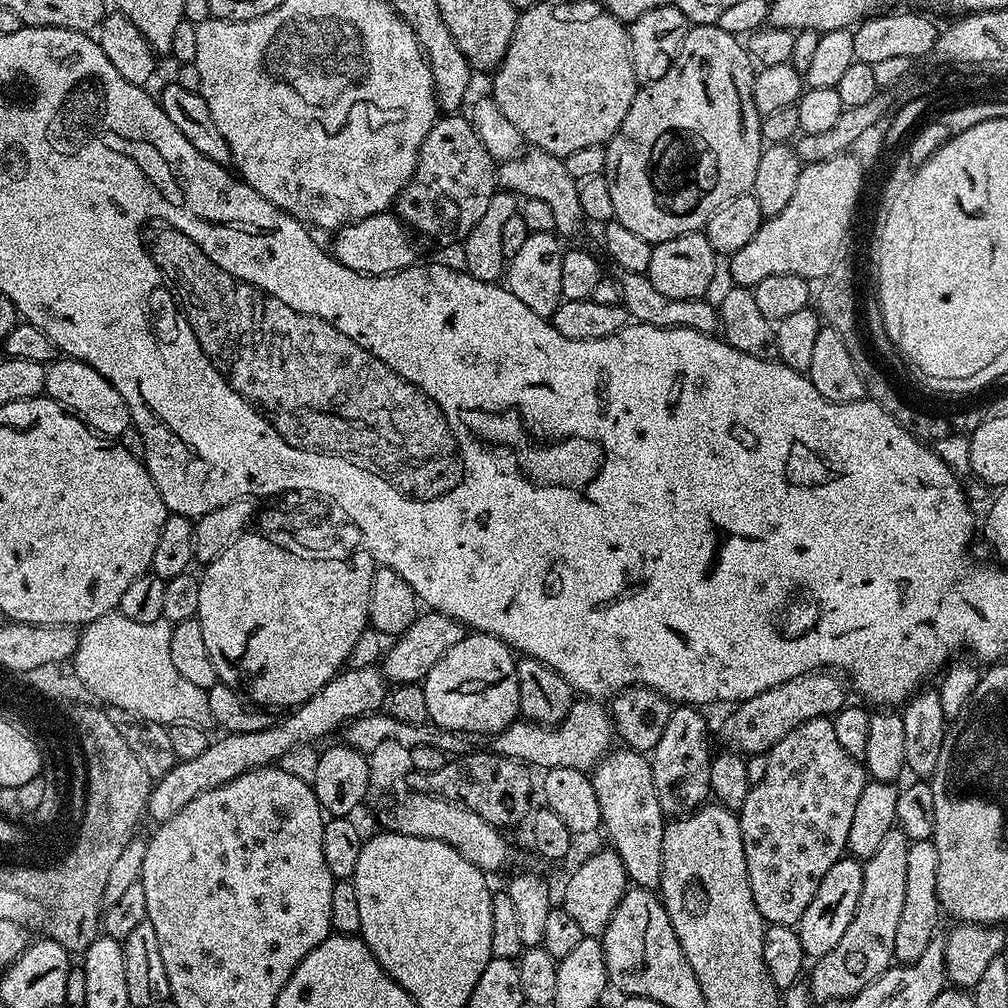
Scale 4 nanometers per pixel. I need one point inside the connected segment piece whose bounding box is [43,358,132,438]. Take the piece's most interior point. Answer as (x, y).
(75, 385)

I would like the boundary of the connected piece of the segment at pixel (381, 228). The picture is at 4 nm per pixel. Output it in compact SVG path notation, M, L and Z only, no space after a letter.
M391 211L379 212L339 229L331 241L330 252L339 264L363 276L388 276L417 263L418 256L411 238L409 229L398 216Z

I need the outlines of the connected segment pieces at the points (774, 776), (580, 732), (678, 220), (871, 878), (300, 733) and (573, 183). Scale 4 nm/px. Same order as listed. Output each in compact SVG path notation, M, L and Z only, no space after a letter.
M826 716L802 722L766 753L766 774L738 809L754 906L768 924L799 925L818 882L846 852L850 821L866 783L866 769L842 750Z
M592 698L577 699L570 714L566 714L564 721L555 726L541 726L523 718L517 719L509 728L495 733L493 740L496 741L490 744L491 751L520 760L533 769L577 768L579 772L588 772L600 763L602 757L608 755L614 744L609 709L600 704L603 703Z
M698 24L689 27L680 47L680 53L670 66L670 70L666 70L666 74L662 74L662 78L637 87L634 102L630 102L630 110L626 110L626 118L622 122L622 126L612 135L612 139L606 145L608 149L606 175L610 186L610 199L614 202L614 218L618 223L628 227L634 234L646 238L646 242L655 246L670 238L678 238L682 234L701 231L719 208L726 206L734 198L751 193L754 186L754 173L758 170L758 158L762 151L760 139L762 117L752 105L751 91L746 90L745 85L743 88L739 78L736 77L736 68L744 68L747 64L750 64L750 57L745 45L737 37L726 34L726 30L722 30L716 24Z
M893 827L882 838L878 850L863 861L862 898L846 934L830 954L819 957L806 976L806 987L813 1001L841 1000L847 1002L861 992L874 978L894 964L894 937L898 918L902 915L902 902L906 902L906 854L909 841L901 828Z
M379 667L358 668L355 670L342 670L330 682L326 682L326 686L322 686L322 690L318 690L318 694L314 694L307 700L305 704L299 705L287 713L285 720L277 719L266 730L258 730L254 734L231 734L221 735L221 740L213 739L206 750L198 758L191 758L190 761L179 761L165 776L159 777L152 785L152 792L148 795L147 815L153 816L156 822L168 820L182 806L186 806L186 802L194 802L194 798L198 798L198 794L202 794L211 788L217 788L219 784L230 782L234 778L238 778L243 772L249 772L255 768L267 768L275 765L282 758L282 754L286 754L286 750L297 748L299 744L312 744L320 740L323 736L328 736L332 731L343 729L348 721L356 720L359 716L367 716L375 713L376 708L385 703L386 700L386 681L383 671Z
M524 150L520 156L499 165L498 184L501 189L515 193L517 197L525 200L538 198L541 202L547 202L550 210L554 210L556 232L561 237L576 236L580 227L585 227L582 202L578 202L580 185L577 180L570 178L567 163L559 156L539 150Z

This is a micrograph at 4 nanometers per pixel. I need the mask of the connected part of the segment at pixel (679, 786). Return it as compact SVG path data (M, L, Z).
M696 706L673 707L662 739L650 754L658 806L662 806L664 815L668 818L688 816L709 803L712 796L710 766L713 753L708 752L708 724L700 712L703 711Z

